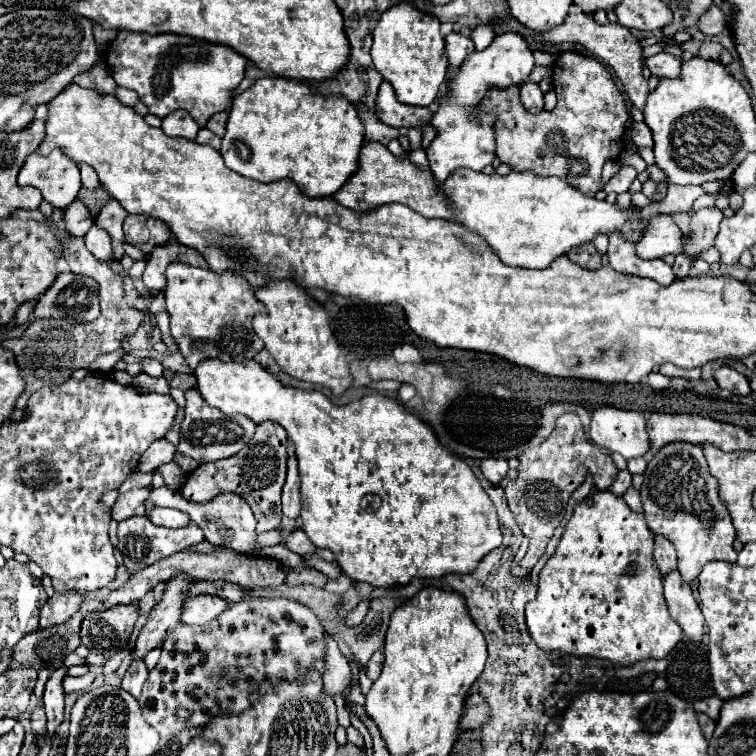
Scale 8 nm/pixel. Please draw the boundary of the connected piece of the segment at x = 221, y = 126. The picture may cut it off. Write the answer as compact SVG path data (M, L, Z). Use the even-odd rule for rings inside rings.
M220 112L212 118L212 122L208 122L208 130L212 130L216 136L222 136L226 132L226 120L228 120L228 112Z

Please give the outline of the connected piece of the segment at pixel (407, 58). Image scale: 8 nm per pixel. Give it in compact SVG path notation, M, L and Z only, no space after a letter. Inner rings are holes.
M406 2L388 8L374 30L374 44L370 54L374 68L394 86L396 98L402 104L430 106L436 102L440 86L446 80L448 58L444 52L440 22L434 16L424 14Z

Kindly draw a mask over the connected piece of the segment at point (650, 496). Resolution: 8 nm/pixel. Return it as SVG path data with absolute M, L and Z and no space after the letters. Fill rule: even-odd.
M670 442L664 448L660 448L652 458L648 460L646 472L644 472L644 484L640 488L642 504L644 504L644 518L648 526L654 530L654 534L664 536L670 540L678 552L678 570L682 574L684 582L694 582L700 574L700 570L712 562L712 560L724 560L724 562L736 562L738 552L734 550L736 530L732 526L732 518L728 508L722 504L718 496L718 480L710 474L702 446L690 444L690 442Z

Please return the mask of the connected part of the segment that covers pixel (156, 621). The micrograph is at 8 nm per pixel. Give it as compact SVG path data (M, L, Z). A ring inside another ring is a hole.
M176 576L174 580L170 580L170 584L166 584L162 602L152 608L148 622L136 638L136 644L132 648L134 660L142 660L150 650L160 648L166 634L170 634L180 622L180 608L188 598L184 592L190 584L192 580L188 580L188 576Z

